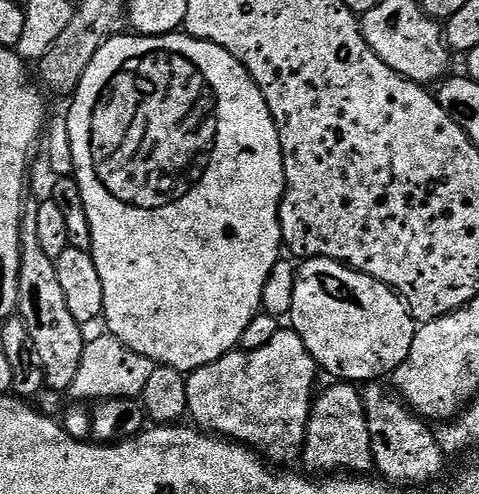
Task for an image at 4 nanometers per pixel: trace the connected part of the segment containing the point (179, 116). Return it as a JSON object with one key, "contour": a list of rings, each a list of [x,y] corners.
{"contour":[[[183,31],[163,33],[157,37],[113,35],[90,59],[86,75],[78,83],[70,98],[66,124],[70,135],[70,147],[74,151],[76,182],[82,191],[82,203],[86,203],[86,219],[90,219],[90,235],[94,267],[102,278],[103,320],[108,321],[107,332],[117,337],[130,351],[146,355],[156,365],[174,367],[182,374],[206,367],[226,354],[233,352],[242,339],[250,319],[262,309],[262,287],[274,271],[274,263],[282,259],[280,235],[280,201],[284,197],[284,160],[278,139],[278,127],[270,115],[270,107],[254,79],[222,47],[209,41],[200,41]]]}

